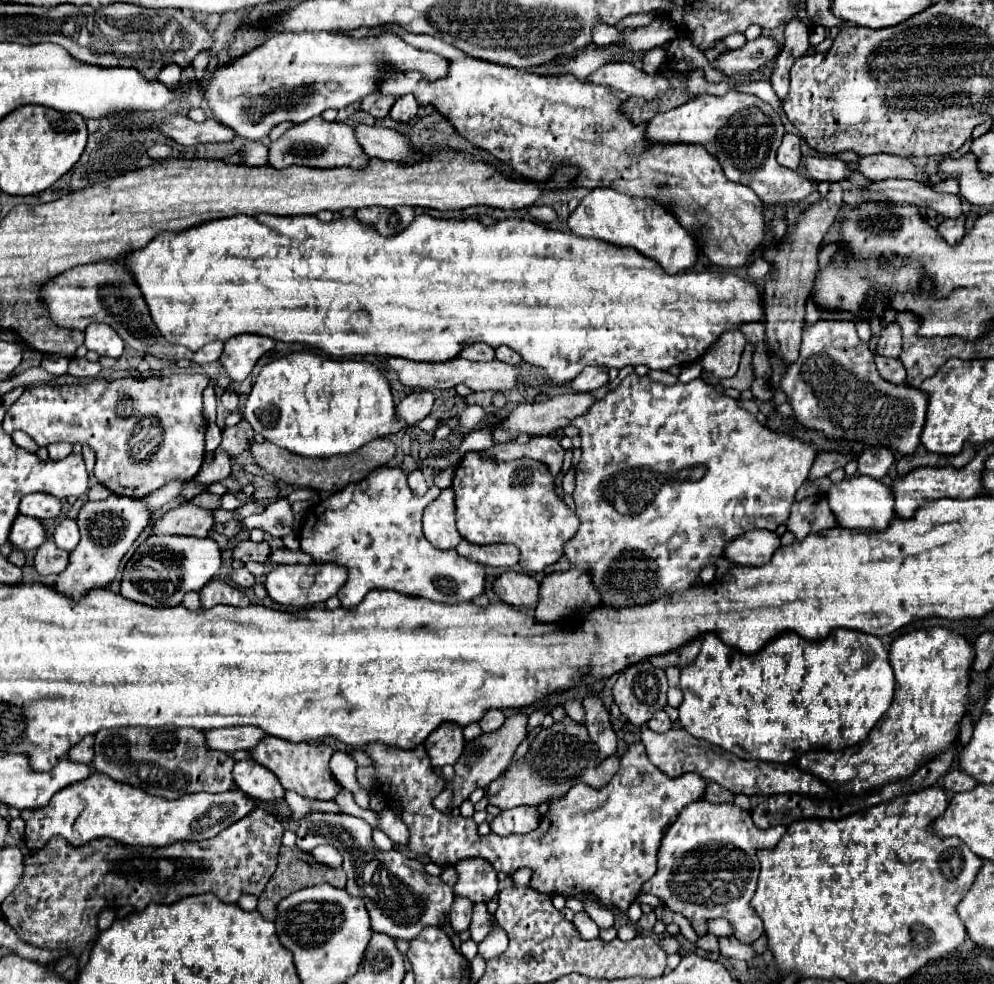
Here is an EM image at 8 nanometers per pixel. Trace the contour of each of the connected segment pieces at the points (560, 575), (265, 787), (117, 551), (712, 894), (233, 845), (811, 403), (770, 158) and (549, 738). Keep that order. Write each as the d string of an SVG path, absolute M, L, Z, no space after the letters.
M569 567L549 573L541 581L535 617L539 621L555 621L565 613L571 615L573 611L593 609L595 605L599 605L599 595L595 595L595 585L591 585L587 569Z
M251 759L235 763L233 781L243 793L257 801L277 801L283 799L285 793L279 779L269 769Z
M109 495L105 501L87 501L77 515L81 541L71 551L69 555L71 561L67 569L59 573L53 587L73 601L79 601L79 597L85 597L93 589L109 587L109 583L115 581L123 555L131 549L137 537L145 531L151 517L153 517L153 511L147 507L143 499Z
M695 801L685 807L661 841L657 873L641 891L657 895L665 907L685 915L699 937L707 935L707 921L725 917L733 923L735 937L741 943L753 943L763 935L763 921L751 909L751 897L757 889L759 861L755 851L779 843L787 829L783 825L757 829L751 815L735 805L711 805Z
M263 807L253 809L243 821L229 825L223 833L205 841L179 841L169 847L131 847L115 843L111 839L95 839L87 845L73 847L63 841L63 837L51 837L43 851L27 853L23 857L23 877L17 889L1 903L3 917L17 931L17 935L35 947L43 949L67 949L69 955L79 957L85 945L93 939L87 937L87 925L97 923L97 913L103 907L119 909L133 905L135 911L143 911L151 901L161 905L171 905L189 895L213 893L223 903L235 903L243 893L257 895L263 893L267 881L275 873L277 855L283 837L283 825L277 817L267 813Z
M817 321L815 325L805 325L801 355L787 367L781 389L787 393L797 421L829 439L865 441L871 447L887 445L887 449L897 449L903 455L911 455L919 445L927 395L907 385L887 385L877 373L873 353L859 339L853 321Z
M739 91L725 95L699 95L685 105L657 113L647 127L647 139L653 143L701 143L715 153L729 181L751 187L759 199L769 205L801 201L817 189L817 183L811 183L797 171L777 165L775 151L781 145L783 135L785 125L781 115L759 97Z
M565 717L561 723L555 723L549 729L541 729L531 741L529 753L523 759L511 763L509 769L487 787L489 805L497 805L501 809L513 809L517 805L537 807L541 803L549 803L551 799L563 797L573 787L573 783L585 783L591 787L607 785L607 781L619 769L619 755L613 755L597 765L595 751L597 747L591 741L585 725L575 723L571 717Z

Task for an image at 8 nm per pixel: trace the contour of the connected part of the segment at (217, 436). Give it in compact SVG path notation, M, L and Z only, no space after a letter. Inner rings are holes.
M211 423L207 433L205 433L205 451L207 451L207 455L215 453L219 443L221 443L221 429L217 427L217 423Z

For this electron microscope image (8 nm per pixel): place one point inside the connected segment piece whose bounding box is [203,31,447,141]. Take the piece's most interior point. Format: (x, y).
(293, 77)

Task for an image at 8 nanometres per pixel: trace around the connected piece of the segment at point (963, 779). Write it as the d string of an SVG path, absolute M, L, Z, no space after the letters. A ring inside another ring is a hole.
M953 769L943 777L943 787L949 793L961 793L961 791L971 791L977 785L973 777L967 777L961 769Z

